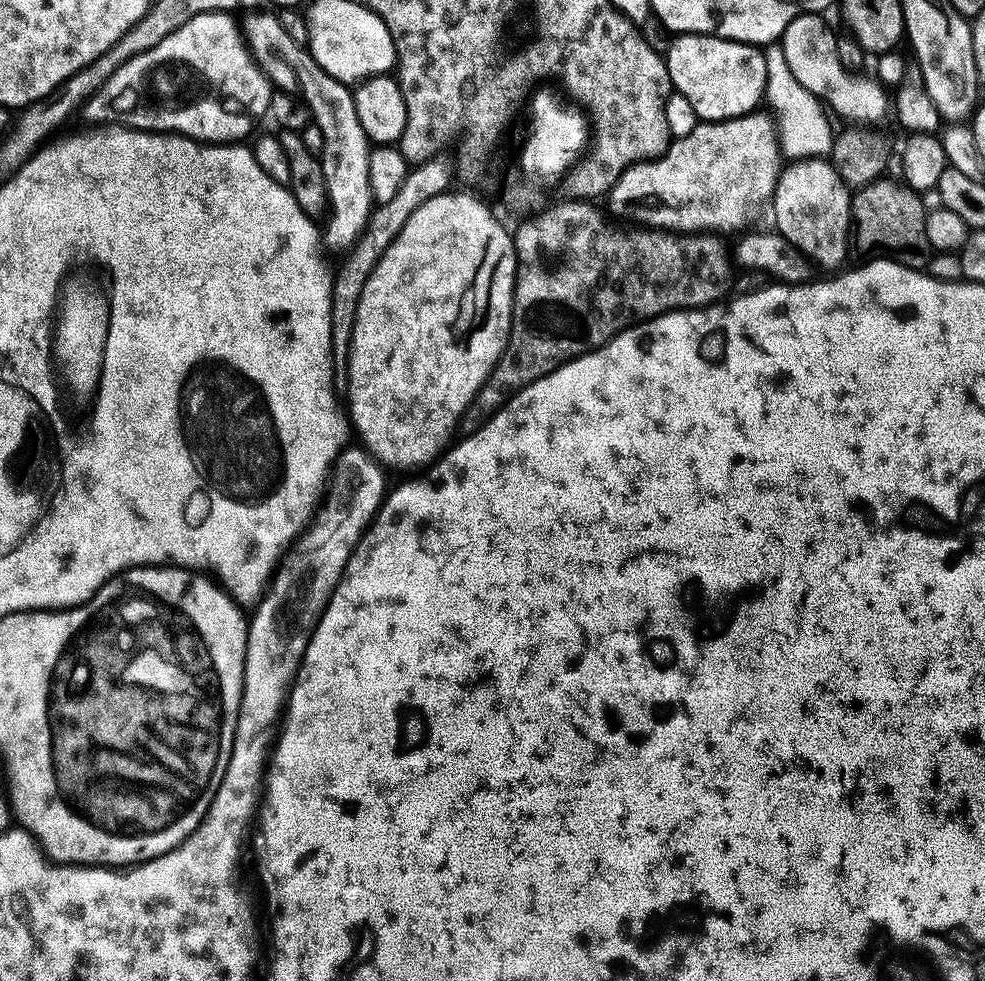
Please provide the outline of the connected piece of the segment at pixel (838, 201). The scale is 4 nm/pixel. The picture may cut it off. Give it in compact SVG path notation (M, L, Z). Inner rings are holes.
M827 159L789 163L780 173L771 208L776 219L775 231L785 236L817 269L841 267L839 264L847 258L848 248L850 252L852 201L844 180Z

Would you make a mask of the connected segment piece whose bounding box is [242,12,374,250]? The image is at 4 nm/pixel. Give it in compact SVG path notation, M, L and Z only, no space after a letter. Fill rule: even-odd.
M252 12L245 20L242 20L242 35L247 43L248 51L252 53L252 59L255 60L260 71L268 77L269 81L277 89L284 90L289 87L288 83L292 80L292 72L296 75L296 84L298 95L301 100L307 104L312 111L312 120L322 130L322 142L324 150L320 153L318 159L322 166L322 174L326 182L328 191L328 200L326 203L326 217L328 216L328 225L323 225L322 240L325 245L332 248L351 249L368 225L368 219L372 216L374 209L374 199L372 196L372 186L370 184L370 141L366 130L362 130L362 122L358 122L358 110L356 109L356 98L353 89L341 80L336 80L322 66L318 66L313 60L311 52L305 45L294 42L286 30L282 30L282 24L279 17L275 14L266 12Z

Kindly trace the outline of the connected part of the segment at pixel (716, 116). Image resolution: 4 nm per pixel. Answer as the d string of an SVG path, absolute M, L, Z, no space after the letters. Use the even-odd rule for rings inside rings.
M680 34L666 51L668 73L673 89L684 95L684 100L704 122L732 120L757 111L756 104L765 99L766 62L764 52L757 45L737 40L723 40L720 36Z

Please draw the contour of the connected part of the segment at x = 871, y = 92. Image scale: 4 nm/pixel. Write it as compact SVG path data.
M804 12L786 26L780 35L778 46L786 58L786 66L790 66L794 78L802 82L810 94L823 102L833 113L837 112L842 119L856 126L874 126L884 115L890 112L890 96L885 85L877 82L871 75L855 76L855 71L845 67L838 58L835 49L837 35L831 32L829 21L823 15L814 12Z

